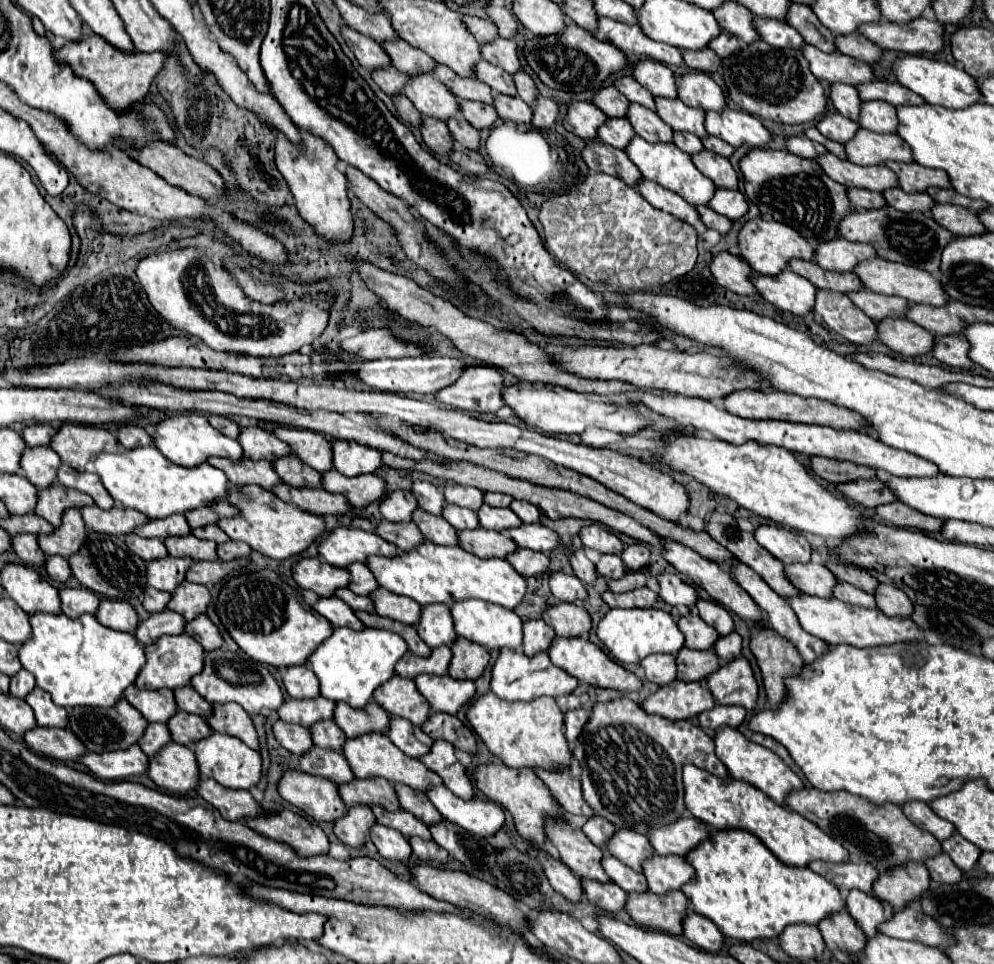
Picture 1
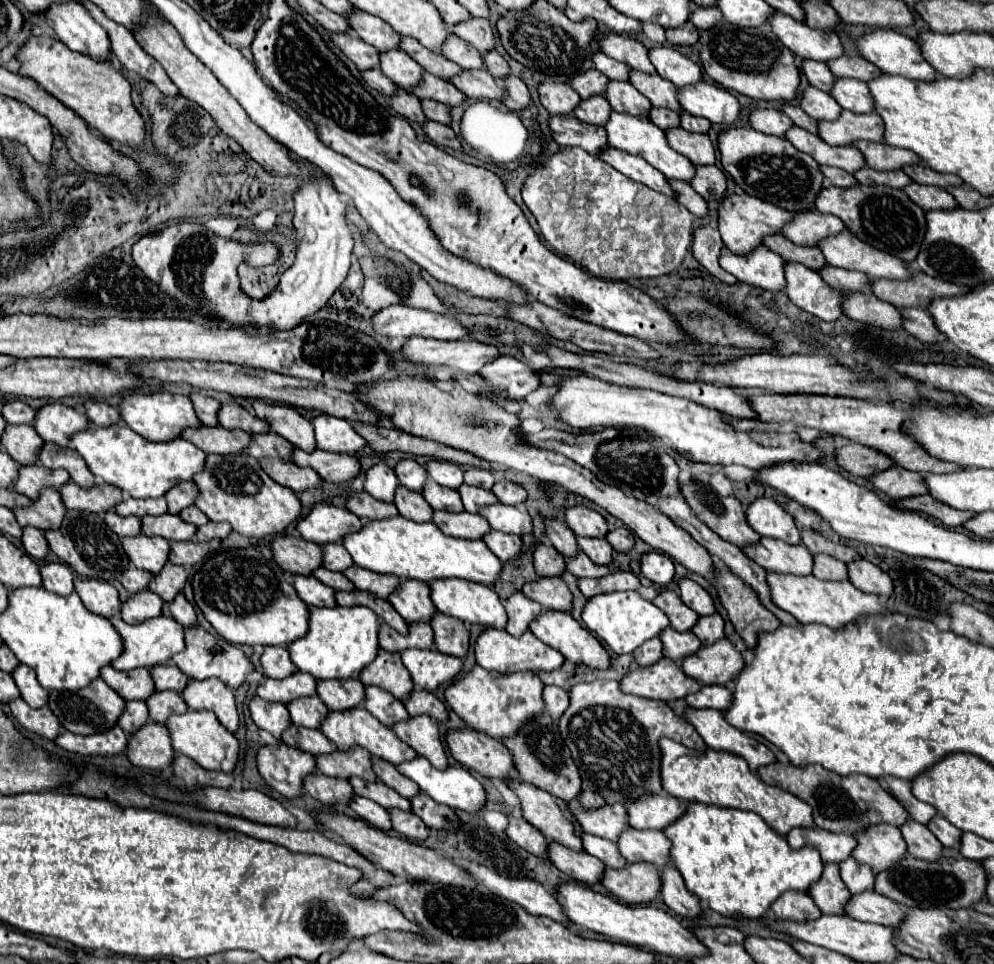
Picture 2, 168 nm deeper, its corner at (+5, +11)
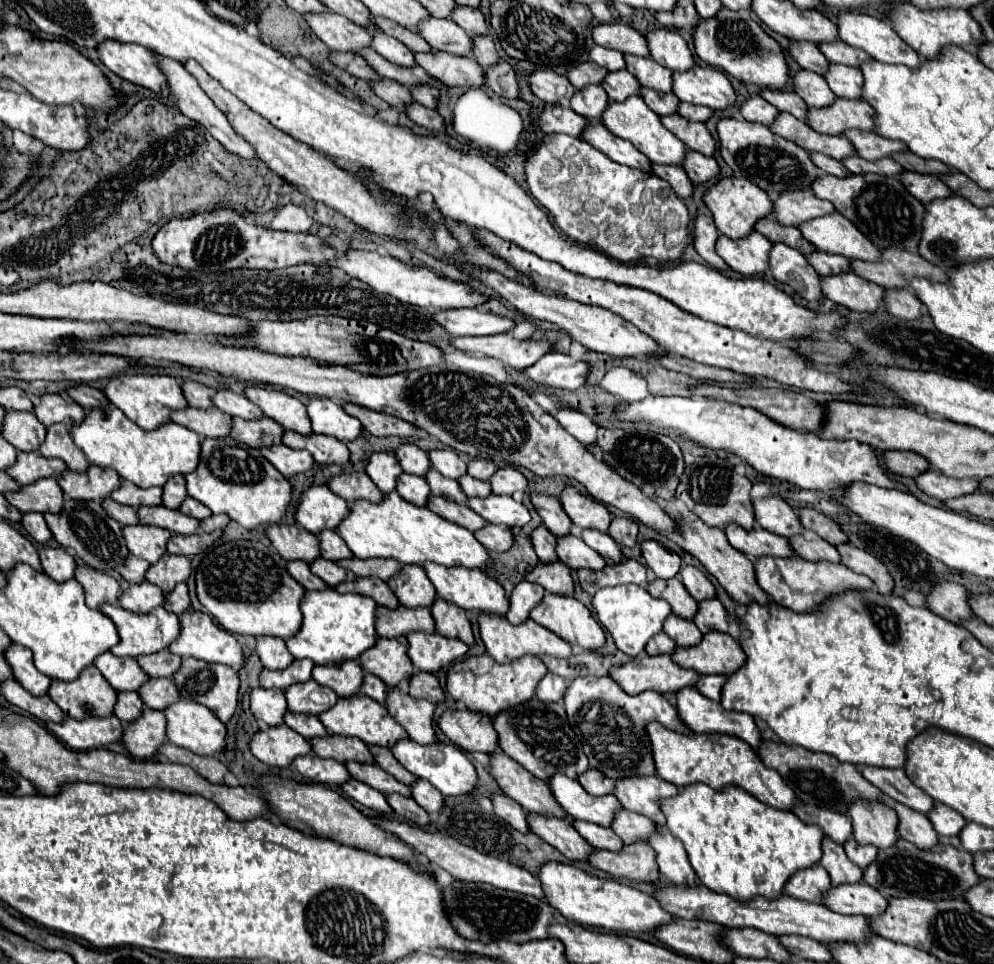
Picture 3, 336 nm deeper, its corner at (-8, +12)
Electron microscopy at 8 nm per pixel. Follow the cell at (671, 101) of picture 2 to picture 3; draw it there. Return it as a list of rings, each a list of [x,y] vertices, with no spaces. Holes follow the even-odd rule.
[[[630,53],[624,55],[624,61],[626,61],[626,69],[640,81],[640,85],[662,93],[670,93],[670,85],[672,85],[670,69],[658,65],[650,57],[636,57]]]

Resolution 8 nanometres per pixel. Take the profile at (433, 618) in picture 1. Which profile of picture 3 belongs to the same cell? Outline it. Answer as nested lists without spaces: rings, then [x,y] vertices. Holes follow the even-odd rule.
[[[404,565],[398,575],[390,577],[388,585],[400,605],[406,607],[430,607],[438,597],[432,581],[420,565]]]

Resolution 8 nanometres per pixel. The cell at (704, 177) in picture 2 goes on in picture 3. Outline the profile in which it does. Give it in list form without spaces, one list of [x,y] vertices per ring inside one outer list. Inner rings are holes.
[[[696,151],[686,153],[686,157],[682,161],[682,169],[686,171],[690,181],[694,181],[694,183],[704,183],[704,181],[710,181],[718,175],[716,159],[696,153]]]

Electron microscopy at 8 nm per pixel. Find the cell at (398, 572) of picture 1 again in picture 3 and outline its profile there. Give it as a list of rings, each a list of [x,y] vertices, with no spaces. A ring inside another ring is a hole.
[[[396,491],[384,495],[380,503],[360,499],[350,503],[348,509],[350,513],[336,527],[336,533],[358,559],[382,557],[396,559],[404,565],[424,565],[426,561],[434,561],[446,567],[462,565],[468,569],[482,567],[488,561],[488,551],[468,529],[442,519],[426,507],[404,501]]]

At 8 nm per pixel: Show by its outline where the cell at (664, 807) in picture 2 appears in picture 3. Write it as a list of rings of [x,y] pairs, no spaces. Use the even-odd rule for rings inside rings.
[[[658,775],[622,777],[622,779],[616,779],[616,787],[614,787],[614,797],[618,797],[624,809],[642,813],[654,823],[664,823],[658,799],[664,799],[676,793],[678,793],[678,787],[660,779]]]

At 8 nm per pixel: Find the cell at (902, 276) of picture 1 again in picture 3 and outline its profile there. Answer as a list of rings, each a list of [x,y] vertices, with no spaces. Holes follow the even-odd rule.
[[[832,211],[824,217],[804,221],[800,227],[802,235],[818,249],[842,257],[858,257],[872,261],[878,257],[878,247],[872,245],[844,215]]]

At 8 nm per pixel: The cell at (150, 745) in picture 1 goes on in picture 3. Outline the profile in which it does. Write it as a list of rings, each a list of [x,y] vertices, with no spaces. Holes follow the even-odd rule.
[[[118,691],[118,699],[116,699],[116,705],[114,705],[114,715],[128,723],[130,719],[136,719],[138,713],[142,713],[144,709],[144,703],[142,699],[138,697],[138,693],[134,691]]]

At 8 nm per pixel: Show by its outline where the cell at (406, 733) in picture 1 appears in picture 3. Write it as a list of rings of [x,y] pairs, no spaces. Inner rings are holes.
[[[366,673],[360,689],[362,689],[364,695],[376,699],[378,703],[384,703],[384,699],[386,699],[386,689],[388,689],[388,687],[384,685],[384,681],[380,681],[378,677],[374,677],[372,673]]]

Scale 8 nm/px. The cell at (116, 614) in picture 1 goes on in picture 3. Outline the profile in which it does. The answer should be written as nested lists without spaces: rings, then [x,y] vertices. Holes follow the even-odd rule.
[[[78,565],[74,579],[82,585],[84,595],[86,595],[86,605],[90,609],[98,609],[102,603],[116,603],[120,597],[120,585],[114,577],[96,571],[88,565]]]

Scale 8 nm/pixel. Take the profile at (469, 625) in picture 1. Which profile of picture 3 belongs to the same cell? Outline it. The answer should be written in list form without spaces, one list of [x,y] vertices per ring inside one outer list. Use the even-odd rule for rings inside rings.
[[[428,563],[424,569],[426,569],[428,579],[434,583],[438,597],[442,597],[442,599],[446,599],[446,601],[450,601],[462,609],[478,609],[482,613],[506,615],[508,599],[506,599],[502,585],[498,581],[494,581],[492,577],[488,577],[486,573],[482,573],[480,569],[466,569],[462,565],[444,567],[438,563]]]

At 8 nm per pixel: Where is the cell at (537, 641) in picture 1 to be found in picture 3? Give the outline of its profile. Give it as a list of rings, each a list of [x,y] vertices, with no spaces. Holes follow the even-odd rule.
[[[520,581],[510,595],[510,609],[506,613],[506,619],[514,625],[520,625],[522,621],[528,619],[530,609],[534,609],[534,605],[538,605],[542,601],[542,597],[544,597],[542,585],[536,585],[530,581]]]

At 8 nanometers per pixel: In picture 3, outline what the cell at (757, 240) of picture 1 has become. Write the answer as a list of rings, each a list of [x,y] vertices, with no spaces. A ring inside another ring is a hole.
[[[724,177],[718,179],[706,193],[704,193],[704,203],[706,207],[712,211],[714,223],[718,227],[718,231],[730,239],[736,237],[746,237],[746,233],[754,231],[754,223],[758,219],[762,219],[764,215],[770,215],[772,211],[772,203],[768,199],[768,195],[754,185],[752,181],[748,181],[746,177]]]

